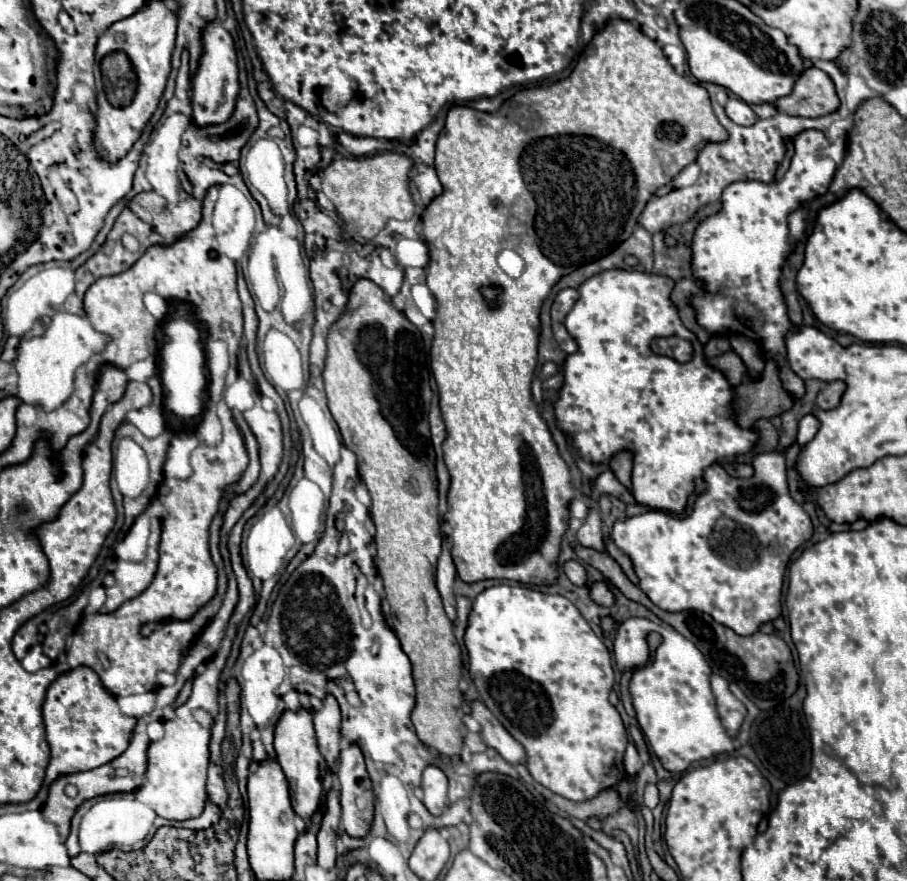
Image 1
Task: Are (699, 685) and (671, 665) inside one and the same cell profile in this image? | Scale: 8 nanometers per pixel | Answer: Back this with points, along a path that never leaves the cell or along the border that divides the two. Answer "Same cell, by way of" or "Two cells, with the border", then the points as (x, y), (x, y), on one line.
Same cell, by way of (693, 664)

